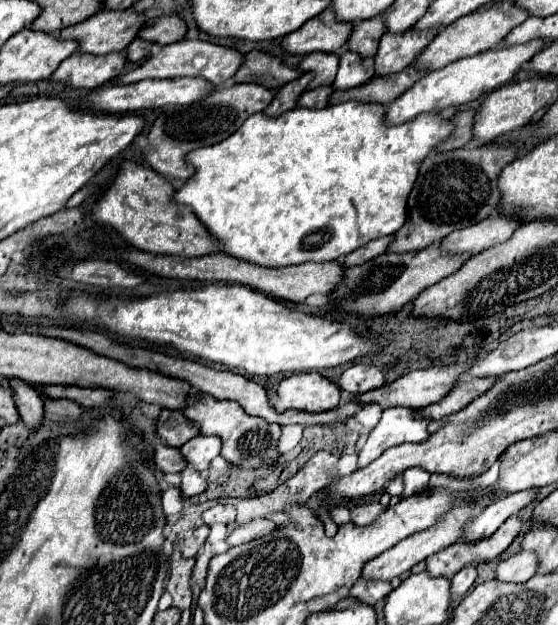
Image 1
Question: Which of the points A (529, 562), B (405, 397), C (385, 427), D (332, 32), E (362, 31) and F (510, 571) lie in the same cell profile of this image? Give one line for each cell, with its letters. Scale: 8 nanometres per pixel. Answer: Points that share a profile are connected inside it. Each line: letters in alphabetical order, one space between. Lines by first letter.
A F
B
C
D
E

